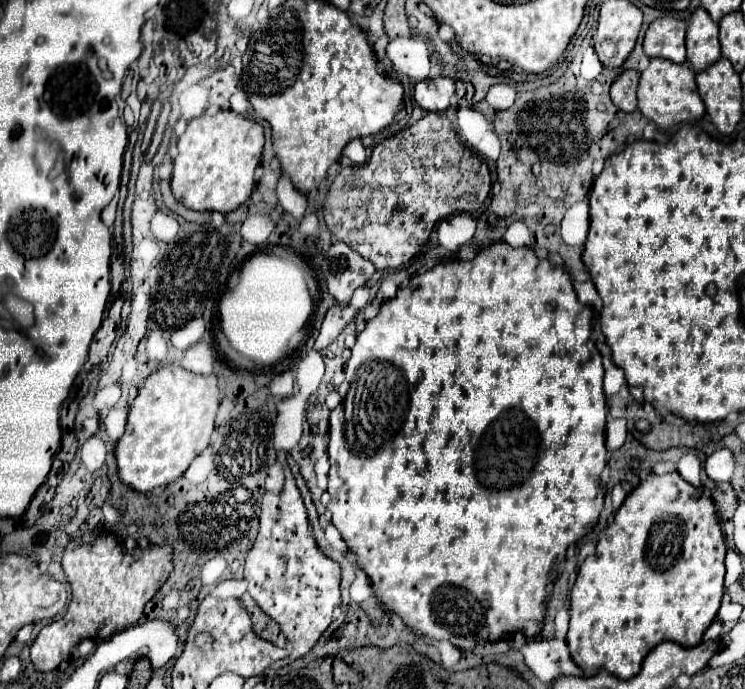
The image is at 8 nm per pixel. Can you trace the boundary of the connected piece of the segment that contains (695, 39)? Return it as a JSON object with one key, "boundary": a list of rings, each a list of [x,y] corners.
{"boundary":[[[699,7],[687,21],[687,61],[695,71],[703,71],[719,57],[719,25],[711,21],[711,15],[703,7]]]}

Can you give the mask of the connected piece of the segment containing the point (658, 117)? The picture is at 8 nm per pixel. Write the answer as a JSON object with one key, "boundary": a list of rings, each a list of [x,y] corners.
{"boundary":[[[653,57],[649,67],[641,73],[637,85],[637,103],[639,103],[639,111],[661,129],[667,129],[681,121],[699,119],[705,113],[705,105],[697,93],[693,69],[685,63],[677,65],[661,57]]]}

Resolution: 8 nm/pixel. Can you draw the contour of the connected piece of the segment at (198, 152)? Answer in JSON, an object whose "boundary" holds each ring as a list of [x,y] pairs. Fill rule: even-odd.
{"boundary":[[[233,111],[201,115],[189,121],[187,131],[179,137],[179,153],[173,161],[173,197],[193,211],[219,211],[223,215],[235,211],[251,195],[263,141],[263,125]]]}

